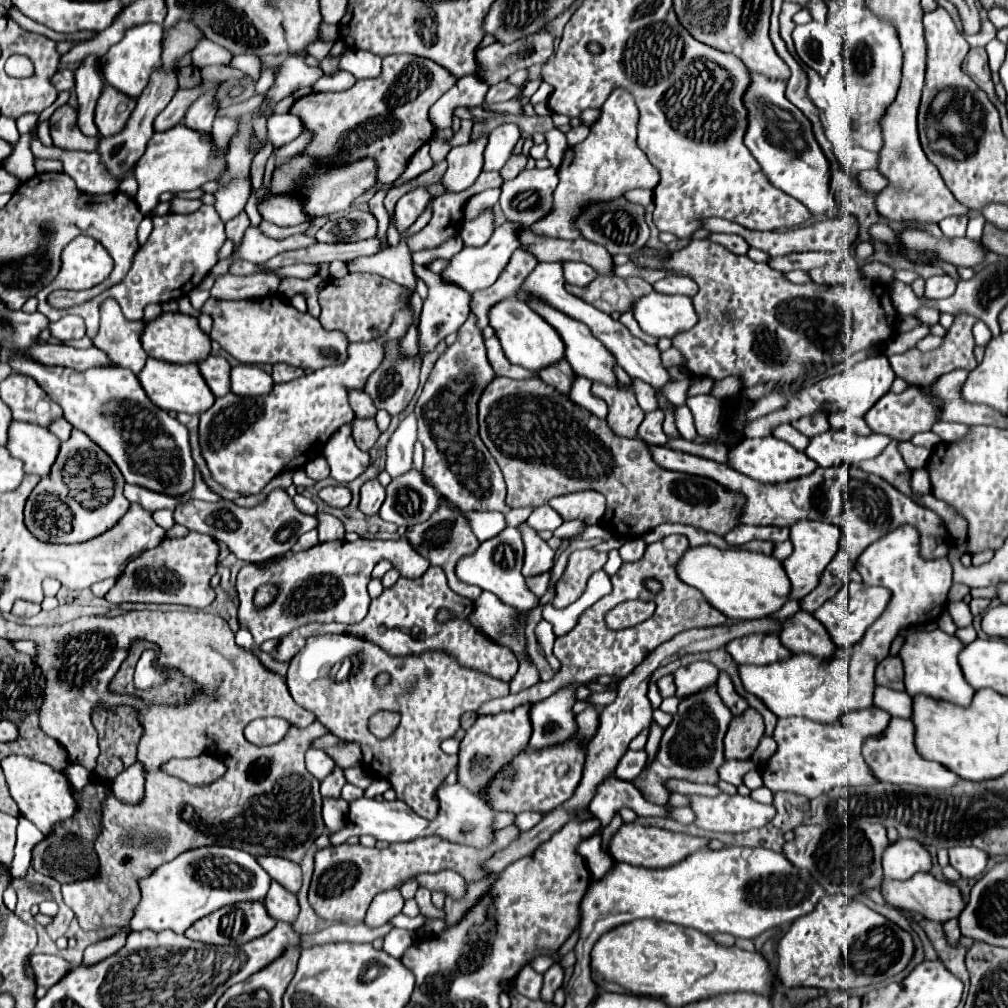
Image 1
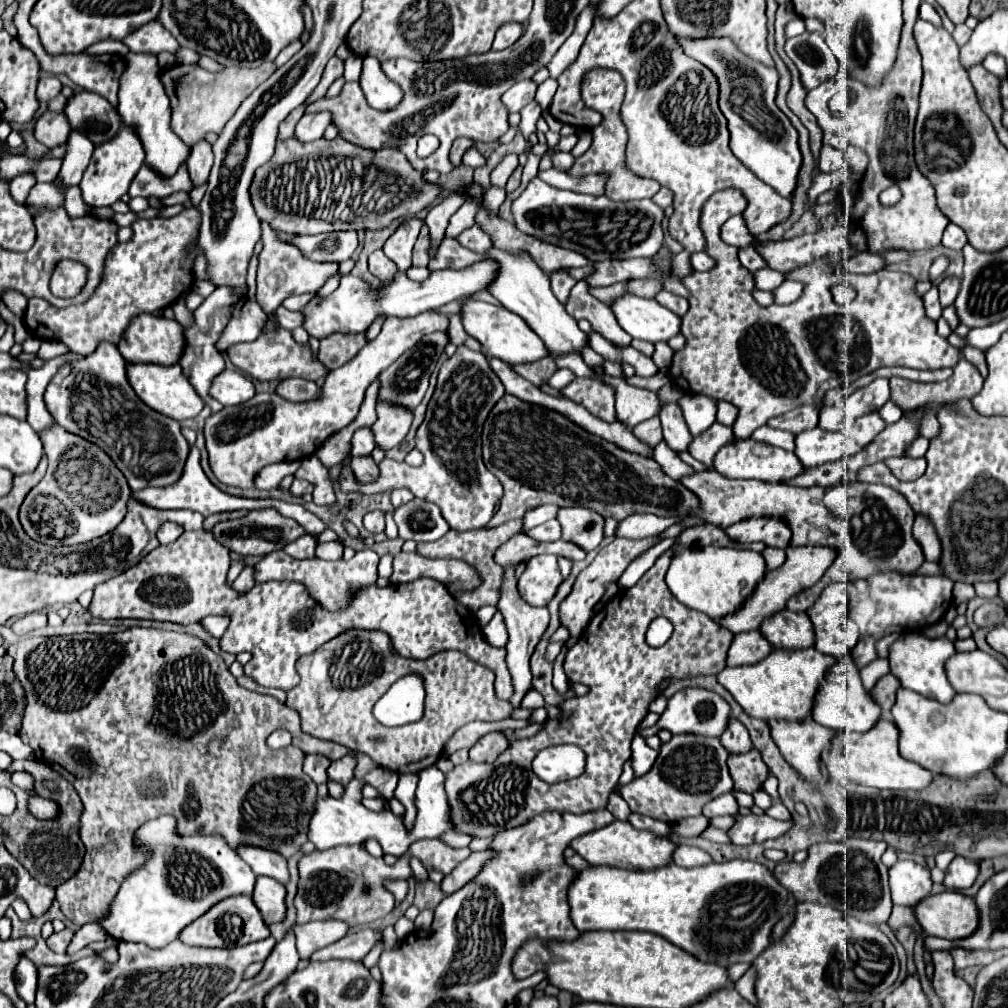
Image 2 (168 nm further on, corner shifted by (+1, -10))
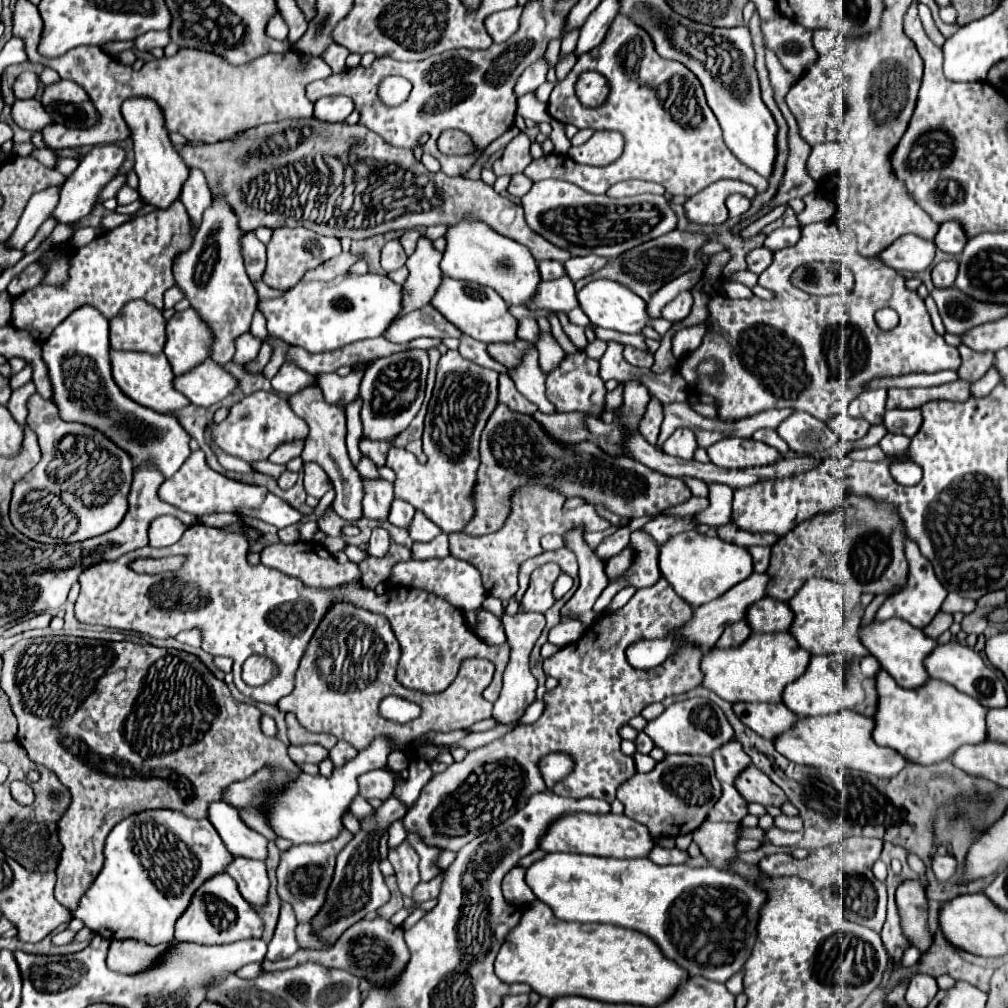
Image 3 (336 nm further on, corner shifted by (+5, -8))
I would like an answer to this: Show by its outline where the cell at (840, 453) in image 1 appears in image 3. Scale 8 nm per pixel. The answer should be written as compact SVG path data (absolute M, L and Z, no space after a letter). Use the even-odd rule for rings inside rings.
M795 412L777 428L777 434L797 454L813 454L831 448L837 442L835 432L811 414Z

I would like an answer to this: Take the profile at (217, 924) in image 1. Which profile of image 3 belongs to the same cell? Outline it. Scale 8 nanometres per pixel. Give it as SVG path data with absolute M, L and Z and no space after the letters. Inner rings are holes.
M225 872L217 874L217 878L205 882L201 890L193 896L189 910L175 924L175 940L179 942L195 942L195 944L231 944L247 938L261 938L263 920L257 910L245 902L239 894L237 882Z

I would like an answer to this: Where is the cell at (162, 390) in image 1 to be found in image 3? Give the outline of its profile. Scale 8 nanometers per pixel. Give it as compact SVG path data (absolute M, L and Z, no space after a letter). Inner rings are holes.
M111 350L111 366L113 366L113 378L117 386L135 402L155 410L155 412L165 412L165 414L175 414L177 410L183 410L189 406L189 398L175 390L173 378L175 374L171 372L169 360L165 354L141 354L141 352L115 352Z

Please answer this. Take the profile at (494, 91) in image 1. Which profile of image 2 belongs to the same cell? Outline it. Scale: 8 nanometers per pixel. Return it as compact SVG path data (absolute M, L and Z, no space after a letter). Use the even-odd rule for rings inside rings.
M519 80L517 84L513 84L513 88L509 88L503 94L501 100L509 108L509 112L519 112L535 98L535 90L537 90L537 84L533 80Z

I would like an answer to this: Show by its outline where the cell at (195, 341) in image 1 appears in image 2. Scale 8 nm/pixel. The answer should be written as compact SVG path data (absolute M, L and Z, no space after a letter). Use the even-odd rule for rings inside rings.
M139 314L135 316L127 330L123 332L117 348L121 352L121 356L127 362L153 362L153 364L161 364L161 366L171 366L177 364L181 358L185 346L185 338L183 338L183 326L177 320L167 320L163 316L155 316L155 314Z

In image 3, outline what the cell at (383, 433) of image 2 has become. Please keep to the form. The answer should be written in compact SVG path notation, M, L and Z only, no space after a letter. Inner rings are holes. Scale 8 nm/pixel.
M361 438L359 440L359 450L361 454L369 456L377 466L385 464L385 454L391 448L391 442L387 440L369 440L369 438Z

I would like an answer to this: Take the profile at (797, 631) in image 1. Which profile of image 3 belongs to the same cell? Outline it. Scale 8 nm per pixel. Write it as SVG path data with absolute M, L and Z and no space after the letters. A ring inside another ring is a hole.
M763 598L761 602L755 602L749 608L749 618L747 624L755 632L789 632L793 624L793 612L787 604L777 602L775 598Z

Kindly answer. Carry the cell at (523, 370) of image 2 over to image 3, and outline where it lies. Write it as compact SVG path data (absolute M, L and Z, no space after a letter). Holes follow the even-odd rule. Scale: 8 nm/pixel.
M517 340L513 344L495 344L495 346L487 346L489 354L493 360L501 362L507 368L517 368L521 364L521 358L525 354L525 350L529 350L533 344L525 342L525 340Z

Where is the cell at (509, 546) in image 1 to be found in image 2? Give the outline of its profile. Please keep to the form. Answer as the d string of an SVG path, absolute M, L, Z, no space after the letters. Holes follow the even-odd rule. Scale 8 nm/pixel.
M505 568L505 584L503 584L503 592L501 592L501 600L497 604L497 608L501 610L503 618L505 618L505 624L507 624L507 634L509 634L509 640L507 640L507 668L509 668L509 674L513 678L513 696L509 698L509 704L513 704L513 708L519 708L523 696L533 688L533 682L531 682L531 670L529 670L529 658L537 646L537 642L541 640L543 632L547 630L549 626L549 610L547 608L535 608L535 606L529 606L519 590L517 590L517 580L515 580L515 570L513 568Z

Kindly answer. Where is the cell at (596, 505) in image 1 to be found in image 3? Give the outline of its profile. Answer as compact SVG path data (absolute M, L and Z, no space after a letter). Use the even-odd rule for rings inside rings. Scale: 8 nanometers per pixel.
M579 528L567 530L563 534L565 546L569 550L573 550L579 560L579 588L569 598L569 602L563 606L561 614L563 616L579 614L579 620L583 622L583 626L591 626L591 622L595 622L595 618L597 618L597 614L593 612L593 604L599 598L599 594L605 590L609 580L605 578L603 562L589 548L589 544L585 542L583 536L585 536L585 532Z

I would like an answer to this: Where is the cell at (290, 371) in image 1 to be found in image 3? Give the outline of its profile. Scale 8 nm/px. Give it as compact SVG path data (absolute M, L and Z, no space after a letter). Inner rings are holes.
M309 386L293 396L289 396L289 406L293 408L293 412L297 412L311 428L309 438L305 438L305 448L303 448L303 462L317 462L327 476L333 482L333 488L337 492L335 500L333 500L333 508L339 516L343 516L345 520L359 520L363 516L361 512L361 476L355 470L355 466L351 464L349 456L347 456L347 448L345 448L345 412L339 410L337 406L331 406L325 396L323 390L319 386Z

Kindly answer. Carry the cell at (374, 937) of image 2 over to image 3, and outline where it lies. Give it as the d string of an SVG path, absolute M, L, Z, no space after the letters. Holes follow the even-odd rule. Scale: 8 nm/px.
M375 918L375 920L359 920L357 924L347 928L331 950L299 950L293 958L279 960L279 962L265 960L263 966L265 970L283 970L283 968L291 968L303 962L317 962L327 968L349 970L351 974L359 978L369 978L371 982L379 984L379 982L393 980L397 974L401 974L407 960L409 960L409 952L403 940L403 930L399 926L393 926L389 920Z

